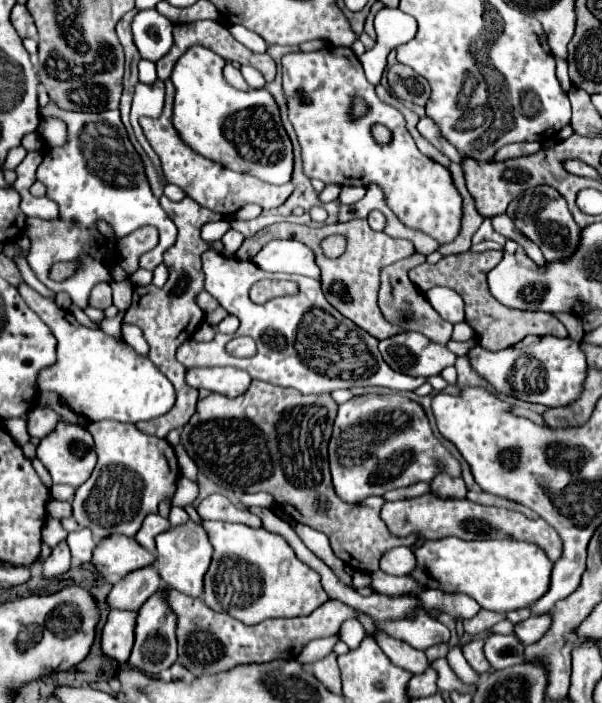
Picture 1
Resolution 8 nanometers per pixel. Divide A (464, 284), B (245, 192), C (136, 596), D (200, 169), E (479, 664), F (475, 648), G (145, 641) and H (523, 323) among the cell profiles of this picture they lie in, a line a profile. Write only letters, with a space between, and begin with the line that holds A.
A H
B D
C
E F
G

